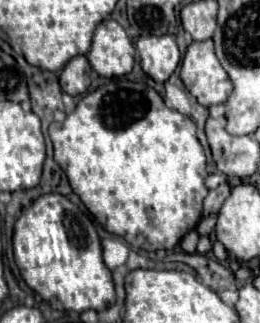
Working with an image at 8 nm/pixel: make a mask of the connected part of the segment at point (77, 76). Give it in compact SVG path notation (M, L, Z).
M76 56L62 68L60 86L70 96L84 94L88 90L88 86L90 86L90 64L88 64L86 56Z

